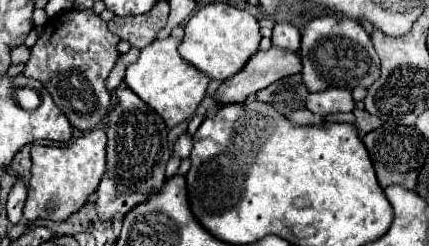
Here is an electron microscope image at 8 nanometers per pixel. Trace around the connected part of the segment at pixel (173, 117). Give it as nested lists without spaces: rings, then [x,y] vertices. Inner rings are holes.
[[[168,38],[168,40],[154,40],[146,48],[140,50],[140,58],[126,68],[124,82],[126,86],[140,98],[144,100],[150,108],[154,108],[162,120],[166,122],[168,128],[184,122],[194,114],[198,104],[202,102],[206,94],[206,86],[210,82],[208,76],[200,74],[192,64],[188,64],[180,54],[178,54],[178,40]]]

